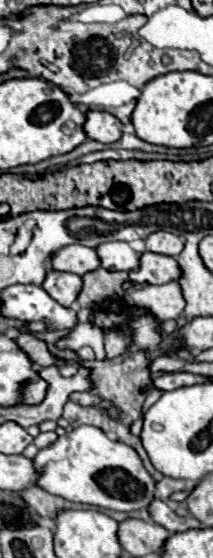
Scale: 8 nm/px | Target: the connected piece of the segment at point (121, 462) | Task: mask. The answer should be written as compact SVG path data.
M78 426L70 434L60 436L50 448L38 452L34 466L42 472L38 478L40 488L72 502L132 512L148 508L156 498L156 480L142 466L138 452L124 442L110 440L96 426Z

